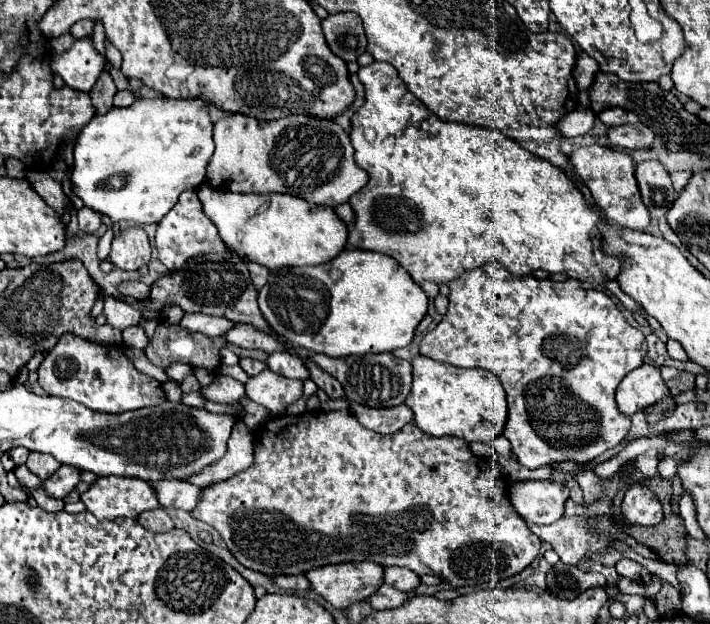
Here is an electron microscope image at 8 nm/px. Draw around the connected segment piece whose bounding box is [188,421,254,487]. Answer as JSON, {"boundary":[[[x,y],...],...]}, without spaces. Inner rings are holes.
{"boundary":[[[236,421],[230,441],[228,441],[228,451],[222,459],[218,459],[218,463],[208,465],[202,469],[202,473],[196,473],[190,477],[188,483],[196,485],[196,487],[208,487],[216,481],[228,479],[244,469],[248,469],[252,465],[252,431],[244,425],[244,421]]]}

